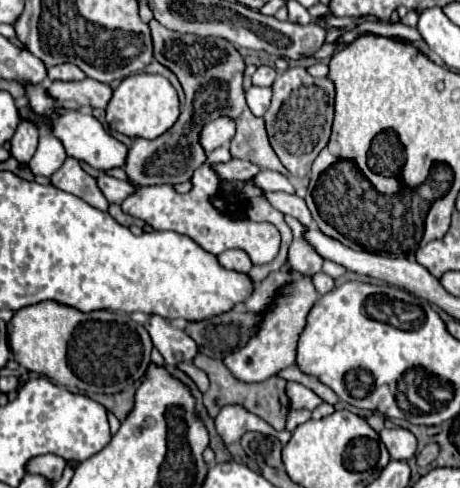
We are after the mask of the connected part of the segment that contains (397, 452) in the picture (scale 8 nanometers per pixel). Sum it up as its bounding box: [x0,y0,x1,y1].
[381,427,417,461]

